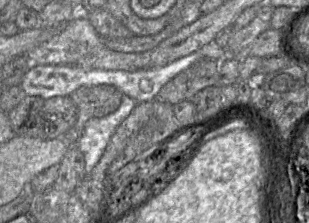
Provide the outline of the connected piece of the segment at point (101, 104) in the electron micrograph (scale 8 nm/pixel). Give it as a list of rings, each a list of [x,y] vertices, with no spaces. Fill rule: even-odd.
[[[110,85],[82,86],[76,89],[69,97],[77,108],[77,120],[61,138],[68,145],[74,146],[86,122],[115,112],[121,105],[122,96],[120,90]]]

